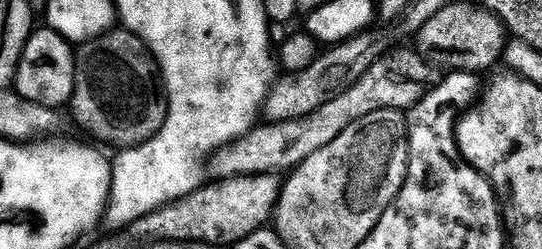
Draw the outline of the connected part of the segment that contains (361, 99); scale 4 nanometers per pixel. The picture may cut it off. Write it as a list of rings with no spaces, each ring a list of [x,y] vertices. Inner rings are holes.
[[[373,67],[359,80],[356,85],[349,87],[337,99],[329,99],[325,107],[292,121],[270,121],[258,124],[247,130],[236,141],[222,145],[206,158],[206,180],[211,183],[233,181],[239,177],[261,177],[264,175],[283,175],[294,171],[309,155],[317,155],[323,147],[329,147],[337,135],[352,127],[353,123],[366,116],[373,115],[380,109],[396,109],[410,111],[421,96],[421,88],[415,81],[380,67]],[[287,169],[287,170],[286,170]]]

